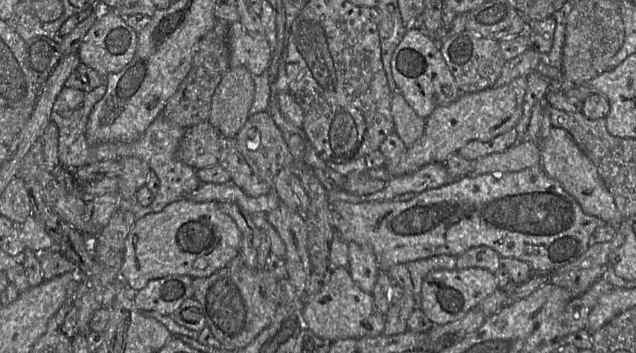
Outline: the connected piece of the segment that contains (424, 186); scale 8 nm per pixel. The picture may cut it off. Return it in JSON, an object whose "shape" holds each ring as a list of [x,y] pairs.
{"shape":[[[434,162],[421,167],[419,170],[413,173],[406,174],[400,177],[391,177],[383,190],[377,191],[370,195],[366,195],[366,201],[391,201],[394,200],[395,197],[402,195],[404,193],[412,192],[415,194],[419,194],[424,190],[438,188],[445,184],[452,183],[456,179],[457,178],[452,178],[448,174],[444,163]]]}

